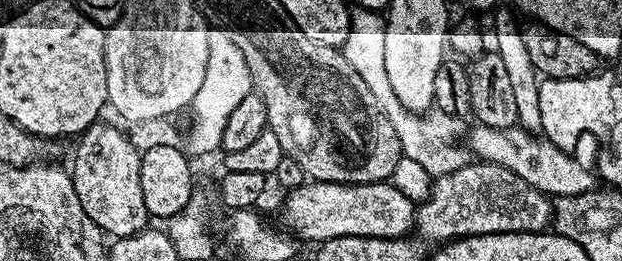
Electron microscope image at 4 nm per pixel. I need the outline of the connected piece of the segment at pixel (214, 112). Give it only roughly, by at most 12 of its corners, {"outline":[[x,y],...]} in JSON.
{"outline":[[208,32],[187,155],[210,154],[244,96],[248,64],[232,36]]}

